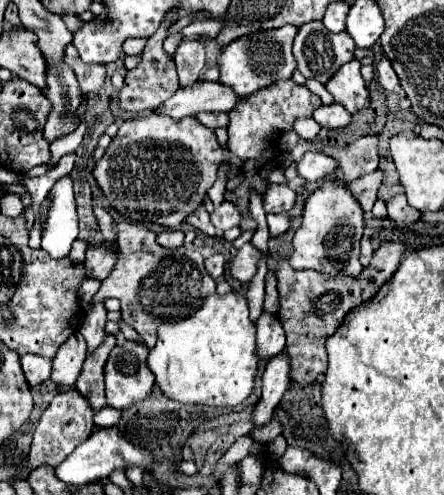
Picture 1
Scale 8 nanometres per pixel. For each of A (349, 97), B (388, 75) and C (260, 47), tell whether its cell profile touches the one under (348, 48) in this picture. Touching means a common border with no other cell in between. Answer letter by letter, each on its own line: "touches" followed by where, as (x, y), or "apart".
A: touches (338, 69)
B: apart
C: touches (292, 50)

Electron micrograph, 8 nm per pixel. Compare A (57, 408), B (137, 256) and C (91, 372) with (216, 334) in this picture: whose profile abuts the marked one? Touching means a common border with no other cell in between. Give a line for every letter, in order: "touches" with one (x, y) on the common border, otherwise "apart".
A: apart
B: touches (179, 320)
C: apart

